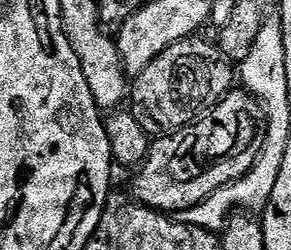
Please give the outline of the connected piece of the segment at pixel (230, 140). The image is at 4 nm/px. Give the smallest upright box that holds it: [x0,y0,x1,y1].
[132,90,264,212]

